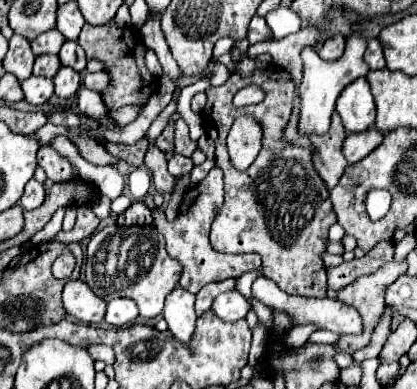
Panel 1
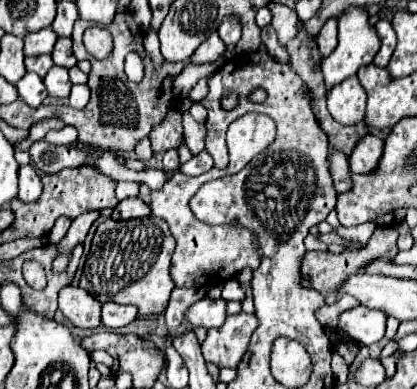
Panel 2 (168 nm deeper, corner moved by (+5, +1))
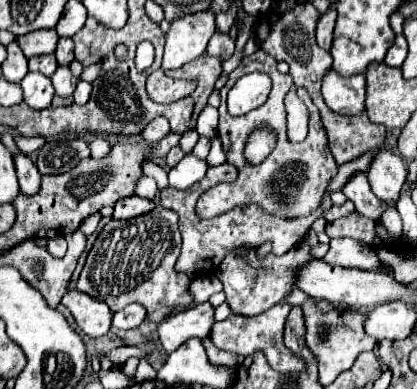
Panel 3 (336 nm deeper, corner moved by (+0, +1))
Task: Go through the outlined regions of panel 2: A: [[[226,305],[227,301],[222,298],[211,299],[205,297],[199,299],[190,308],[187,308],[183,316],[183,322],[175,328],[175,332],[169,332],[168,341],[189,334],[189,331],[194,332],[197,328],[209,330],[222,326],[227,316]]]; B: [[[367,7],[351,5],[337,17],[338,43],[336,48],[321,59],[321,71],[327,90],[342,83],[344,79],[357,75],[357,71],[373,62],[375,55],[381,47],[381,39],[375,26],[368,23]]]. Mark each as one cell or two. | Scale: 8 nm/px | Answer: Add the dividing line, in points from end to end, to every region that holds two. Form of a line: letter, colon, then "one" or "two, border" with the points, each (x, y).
A: one
B: one

